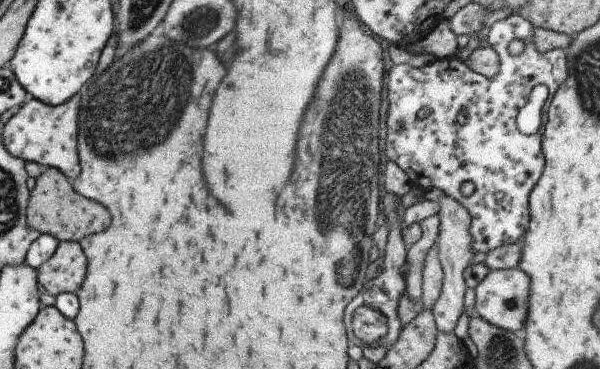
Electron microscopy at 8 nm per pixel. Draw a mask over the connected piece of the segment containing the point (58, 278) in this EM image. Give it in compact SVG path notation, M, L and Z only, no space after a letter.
M59 241L54 254L37 268L40 287L53 297L78 292L86 276L86 256L78 241Z

